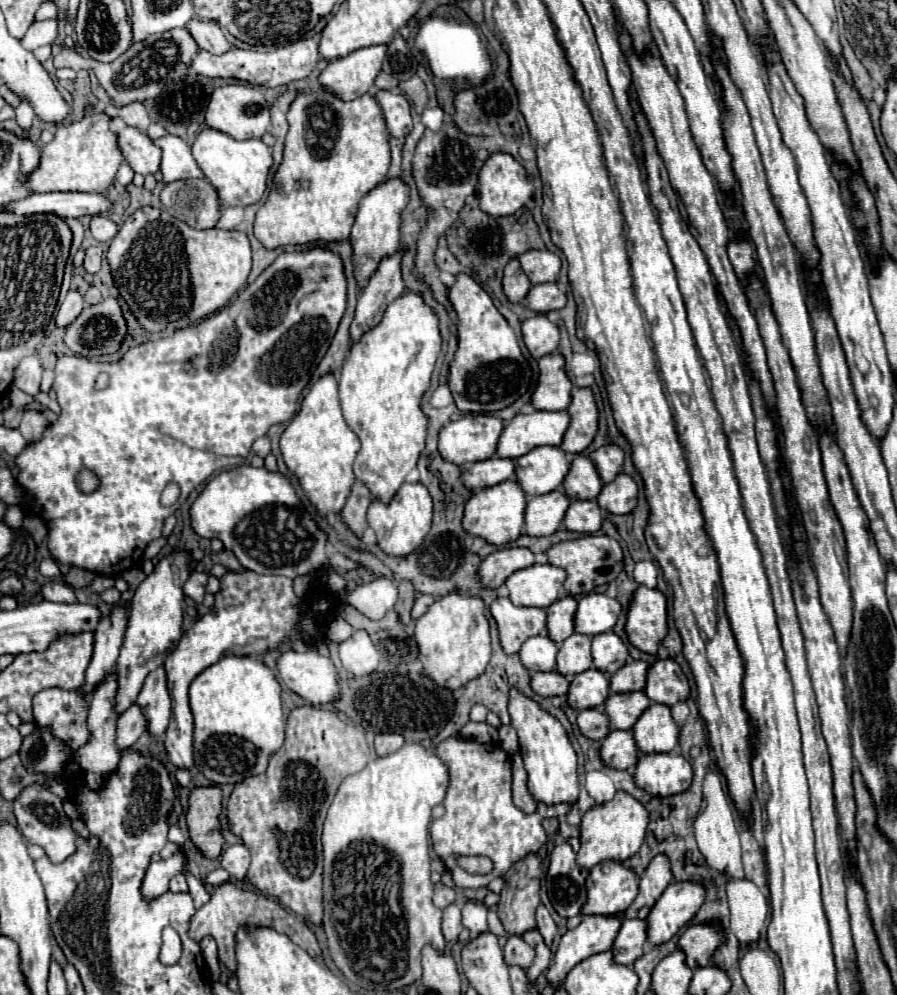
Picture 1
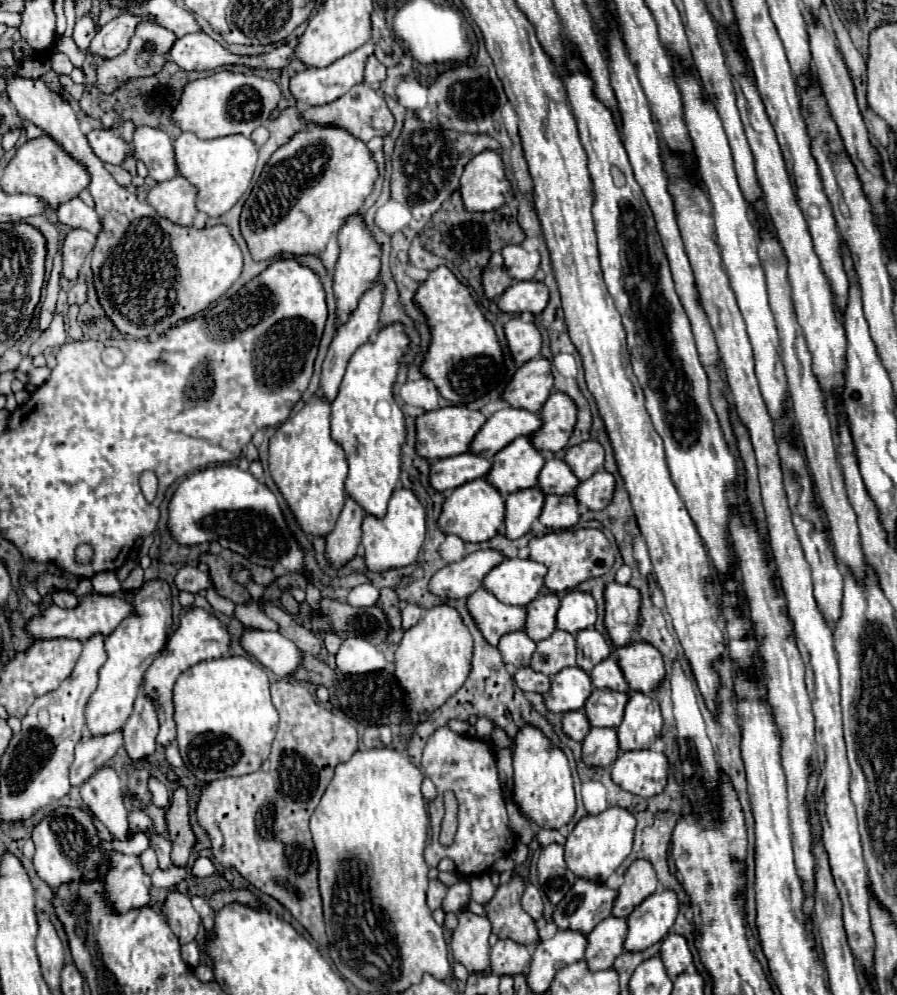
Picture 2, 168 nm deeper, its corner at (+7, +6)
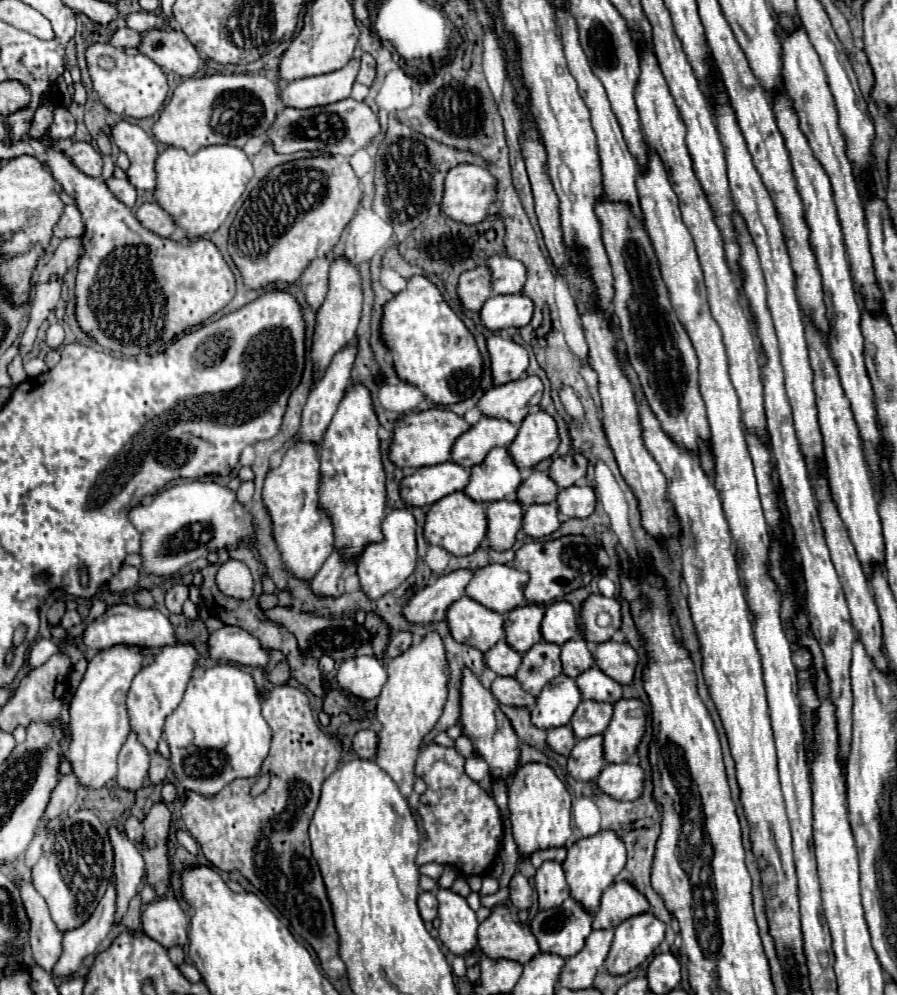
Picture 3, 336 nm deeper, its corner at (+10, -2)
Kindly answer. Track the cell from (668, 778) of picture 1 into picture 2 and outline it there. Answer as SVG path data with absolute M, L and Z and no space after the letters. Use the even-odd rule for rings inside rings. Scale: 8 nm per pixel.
M653 750L621 752L613 762L611 778L627 792L651 798L663 792L667 784L667 758Z

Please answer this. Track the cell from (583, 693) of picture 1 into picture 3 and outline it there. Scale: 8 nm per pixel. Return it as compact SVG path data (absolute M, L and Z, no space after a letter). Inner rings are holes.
M560 674L544 686L536 700L536 708L532 710L532 724L538 728L556 728L570 724L578 704L582 702L582 694L576 686L576 680Z

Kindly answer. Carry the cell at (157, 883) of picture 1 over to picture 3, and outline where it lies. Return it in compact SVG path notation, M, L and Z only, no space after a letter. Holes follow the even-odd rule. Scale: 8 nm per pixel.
M110 878L104 898L98 902L96 910L76 930L64 932L62 956L56 962L52 976L70 976L74 974L86 956L92 956L102 950L102 944L108 940L116 924L116 880Z

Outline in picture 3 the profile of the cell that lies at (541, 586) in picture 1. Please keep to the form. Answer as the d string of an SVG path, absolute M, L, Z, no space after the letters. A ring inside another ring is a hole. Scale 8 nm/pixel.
M492 564L474 572L466 596L488 606L490 610L508 614L510 610L526 604L524 598L526 584L528 574L508 564Z

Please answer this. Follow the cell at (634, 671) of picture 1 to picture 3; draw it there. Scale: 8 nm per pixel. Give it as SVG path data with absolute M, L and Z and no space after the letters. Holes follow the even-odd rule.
M592 666L584 674L576 678L576 684L582 692L582 698L590 698L596 702L616 704L622 698L622 686L606 676L598 666Z

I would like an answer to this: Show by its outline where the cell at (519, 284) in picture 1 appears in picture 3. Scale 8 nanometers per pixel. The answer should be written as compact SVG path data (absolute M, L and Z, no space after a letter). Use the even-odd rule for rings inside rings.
M488 266L464 272L458 280L458 296L468 310L480 310L492 296L492 272Z

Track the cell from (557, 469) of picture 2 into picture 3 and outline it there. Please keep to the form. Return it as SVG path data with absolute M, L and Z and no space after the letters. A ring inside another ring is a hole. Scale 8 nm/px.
M534 472L530 478L522 482L522 486L516 492L516 498L522 506L530 504L550 504L556 502L560 488L546 472Z

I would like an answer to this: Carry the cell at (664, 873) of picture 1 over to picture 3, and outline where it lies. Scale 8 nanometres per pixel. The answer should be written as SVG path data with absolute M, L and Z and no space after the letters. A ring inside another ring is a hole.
M614 882L608 890L602 894L600 908L594 918L594 928L616 928L630 916L642 914L650 910L650 902L632 886L632 882Z

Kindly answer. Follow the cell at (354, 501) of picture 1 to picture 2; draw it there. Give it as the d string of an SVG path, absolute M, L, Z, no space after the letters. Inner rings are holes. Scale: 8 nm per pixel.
M347 498L345 508L333 528L333 532L325 538L327 540L327 550L325 558L329 566L333 568L343 568L349 560L355 558L359 542L361 542L361 522L363 522L363 508Z

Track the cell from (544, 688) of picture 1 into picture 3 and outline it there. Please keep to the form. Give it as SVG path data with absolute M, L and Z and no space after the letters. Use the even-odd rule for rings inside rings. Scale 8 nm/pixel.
M496 678L490 686L490 692L500 704L510 704L510 706L524 706L532 710L536 706L536 698L528 694L516 678Z

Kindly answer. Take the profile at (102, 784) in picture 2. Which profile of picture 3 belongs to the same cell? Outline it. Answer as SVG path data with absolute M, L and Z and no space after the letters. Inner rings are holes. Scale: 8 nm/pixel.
M116 826L108 828L108 836L114 848L114 876L116 876L116 890L118 890L116 922L120 922L128 910L130 898L136 894L142 882L144 858L140 850Z

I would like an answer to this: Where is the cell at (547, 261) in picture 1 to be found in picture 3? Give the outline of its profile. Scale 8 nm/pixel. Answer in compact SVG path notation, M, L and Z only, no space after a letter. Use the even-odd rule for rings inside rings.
M508 256L488 258L488 268L492 270L492 292L494 294L518 294L526 282L526 270L520 260Z

